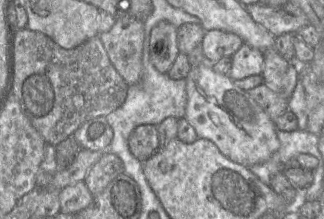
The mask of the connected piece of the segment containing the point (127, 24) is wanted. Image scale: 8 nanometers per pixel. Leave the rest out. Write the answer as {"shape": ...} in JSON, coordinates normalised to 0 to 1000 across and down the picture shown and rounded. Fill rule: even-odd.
{"shape":[[[361,82],[333,146],[306,174],[340,283],[398,388],[429,374],[438,347],[444,96],[420,82]]]}

